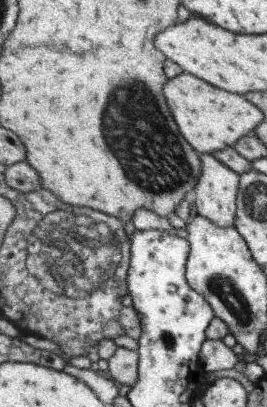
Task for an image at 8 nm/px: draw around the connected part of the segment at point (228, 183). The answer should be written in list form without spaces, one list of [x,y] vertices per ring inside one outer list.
[[[198,153],[201,174],[190,192],[195,213],[219,227],[234,225],[238,177],[210,154]]]

